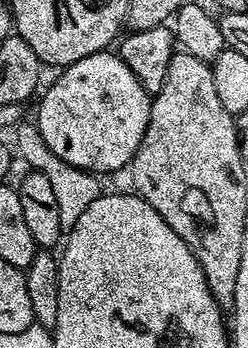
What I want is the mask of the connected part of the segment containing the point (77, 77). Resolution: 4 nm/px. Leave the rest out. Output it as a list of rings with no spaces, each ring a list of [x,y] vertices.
[[[102,51],[79,59],[74,65],[66,65],[53,81],[53,86],[41,97],[37,105],[35,124],[39,135],[43,135],[43,143],[63,159],[63,163],[71,163],[71,167],[88,169],[98,175],[106,175],[112,169],[121,169],[130,164],[137,148],[141,145],[143,135],[149,122],[151,95],[131,75],[120,56],[113,51]]]

